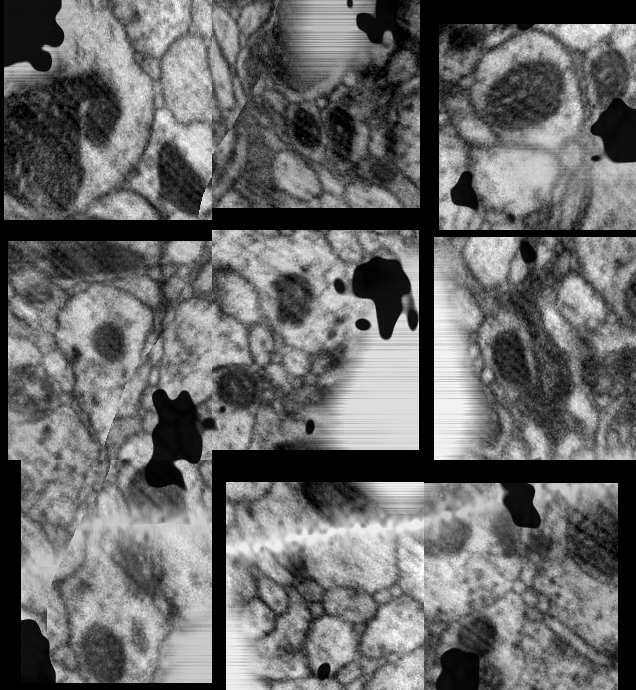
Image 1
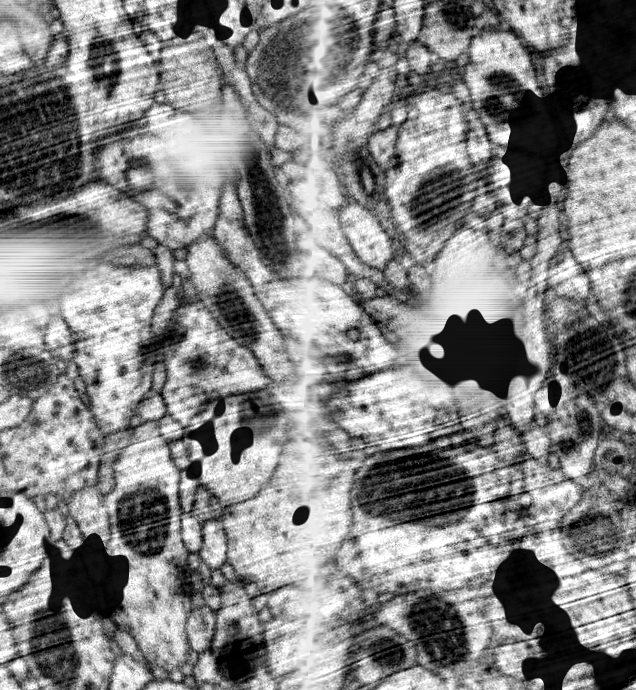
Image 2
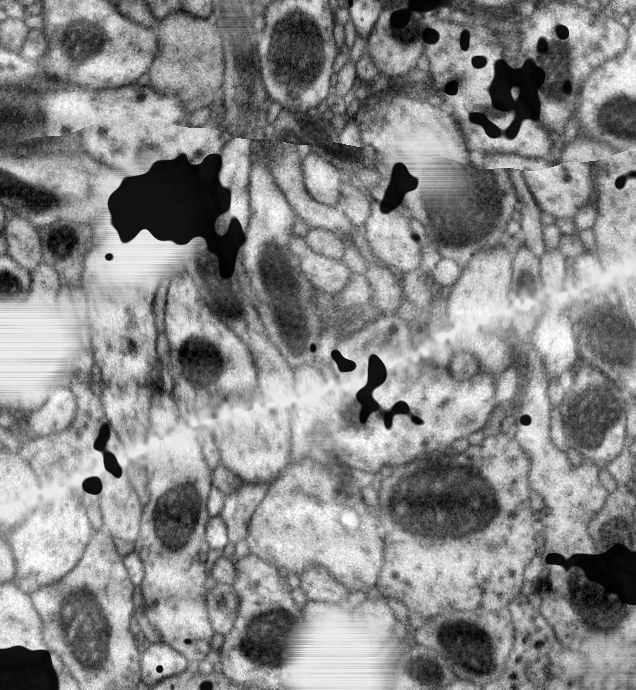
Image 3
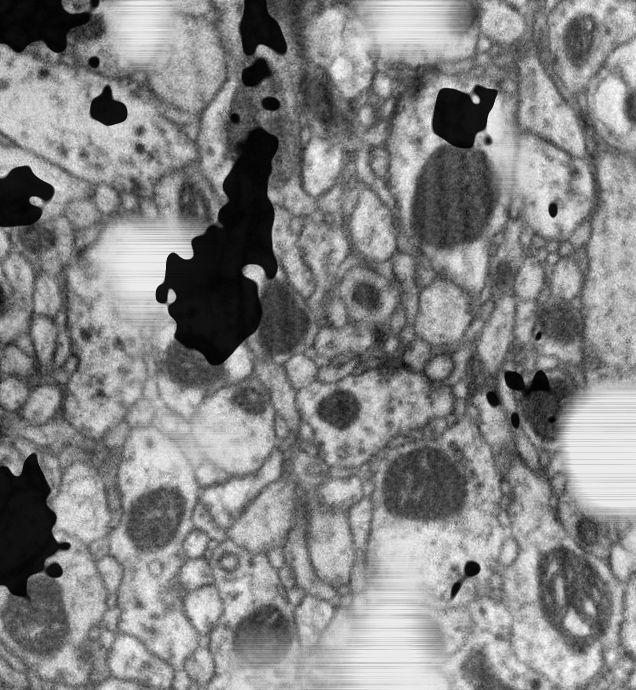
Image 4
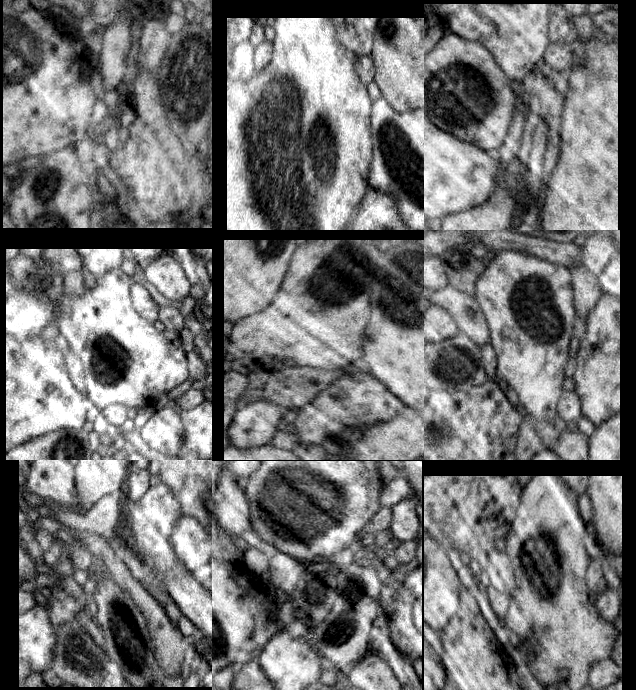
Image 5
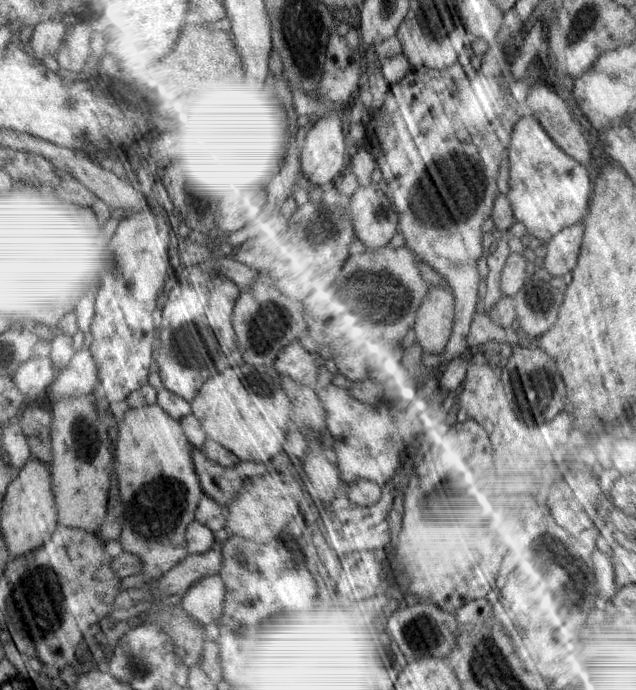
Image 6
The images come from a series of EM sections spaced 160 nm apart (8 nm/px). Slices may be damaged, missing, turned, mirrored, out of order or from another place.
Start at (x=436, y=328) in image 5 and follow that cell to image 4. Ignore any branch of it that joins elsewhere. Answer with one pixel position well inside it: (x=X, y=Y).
(x=4, y=329)

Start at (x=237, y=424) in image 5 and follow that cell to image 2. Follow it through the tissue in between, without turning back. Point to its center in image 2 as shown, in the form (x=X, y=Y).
(x=286, y=637)

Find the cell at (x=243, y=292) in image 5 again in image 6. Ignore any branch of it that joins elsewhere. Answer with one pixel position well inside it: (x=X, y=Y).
(x=240, y=409)

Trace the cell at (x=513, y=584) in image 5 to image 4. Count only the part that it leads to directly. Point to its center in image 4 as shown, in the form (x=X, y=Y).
(x=82, y=507)

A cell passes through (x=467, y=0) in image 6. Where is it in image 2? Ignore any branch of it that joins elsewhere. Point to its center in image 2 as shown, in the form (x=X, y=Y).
(x=502, y=84)

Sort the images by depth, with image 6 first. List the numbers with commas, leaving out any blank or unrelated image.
6, 4, 3, 2, 1, 5

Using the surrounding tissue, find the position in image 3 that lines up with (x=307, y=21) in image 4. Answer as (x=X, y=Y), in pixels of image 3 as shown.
(x=281, y=30)

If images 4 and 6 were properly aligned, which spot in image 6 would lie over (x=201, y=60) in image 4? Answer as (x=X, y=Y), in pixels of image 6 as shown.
(x=220, y=64)

